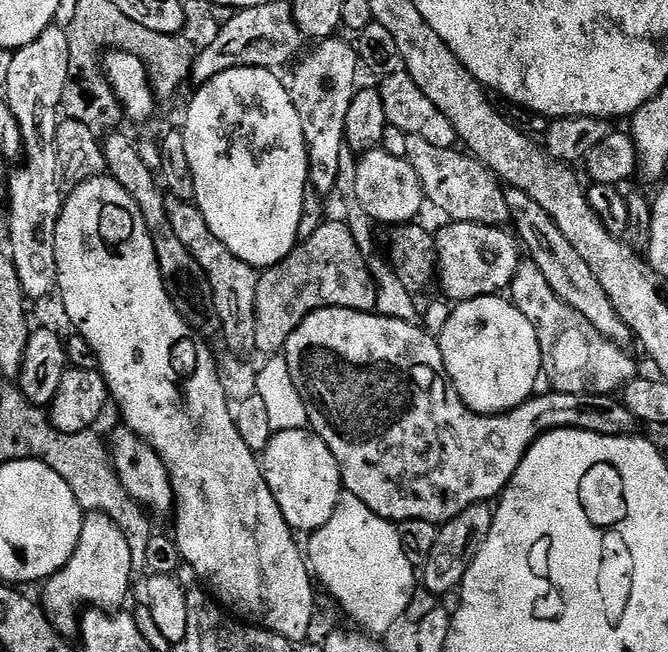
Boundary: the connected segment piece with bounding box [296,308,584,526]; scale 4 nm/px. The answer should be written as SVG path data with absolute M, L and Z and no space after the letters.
M319 308L316 312L310 313L308 316L303 317L299 321L300 324L296 328L296 332L300 335L300 344L298 340L298 367L300 372L296 376L297 382L302 382L304 387L304 401L306 401L306 410L308 411L308 423L310 425L311 431L319 435L320 441L325 444L328 448L334 448L336 452L352 452L352 440L368 440L368 446L380 446L380 480L402 480L402 502L370 502L370 498L362 494L353 494L351 499L360 500L362 503L369 507L370 510L380 516L382 519L389 522L399 522L398 520L421 520L424 524L432 524L431 526L439 526L444 523L445 520L456 516L459 512L465 512L468 509L471 509L473 506L471 504L476 504L479 500L489 500L489 502L495 501L499 497L500 493L504 491L504 487L508 485L510 478L512 477L512 472L514 469L519 466L521 457L524 456L524 453L528 451L529 445L533 444L543 432L552 432L555 428L576 428L578 427L578 422L580 418L584 418L584 396L582 394L566 394L565 392L554 392L551 390L545 391L545 396L540 396L541 394L533 395L525 404L520 404L516 408L510 409L508 412L498 412L491 416L482 416L478 412L472 412L460 401L460 397L453 394L450 391L450 385L443 373L444 363L440 358L440 346L435 335L432 336L428 332L423 332L419 328L419 323L413 322L408 323L406 321L400 321L398 318L381 316L375 311L369 310L366 312L355 312L349 308Z

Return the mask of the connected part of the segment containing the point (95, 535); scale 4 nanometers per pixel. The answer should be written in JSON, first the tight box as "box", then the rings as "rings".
{"box":[44,512,128,609],"rings":[[[88,512],[83,517],[68,560],[52,576],[44,588],[45,609],[81,606],[110,606],[124,592],[124,578],[128,574],[128,558],[124,554],[125,537],[116,523],[101,512]]]}

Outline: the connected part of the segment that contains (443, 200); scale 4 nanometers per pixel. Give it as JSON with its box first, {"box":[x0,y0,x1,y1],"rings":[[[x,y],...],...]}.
{"box":[405,137,510,225],"rings":[[[407,137],[405,157],[420,179],[427,203],[432,203],[438,211],[445,212],[449,216],[447,219],[452,222],[503,225],[510,213],[500,181],[475,156],[464,150],[456,151],[455,147],[442,149],[432,146],[424,138]]]}

